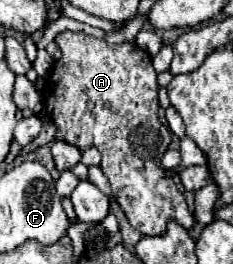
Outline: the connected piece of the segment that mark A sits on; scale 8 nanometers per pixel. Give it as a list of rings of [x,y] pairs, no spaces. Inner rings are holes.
[[[59,33],[55,43],[61,49],[61,59],[55,61],[51,77],[45,81],[43,99],[45,109],[51,115],[57,127],[57,141],[67,141],[77,149],[85,151],[89,147],[97,147],[103,161],[101,171],[111,183],[113,197],[117,199],[119,207],[127,215],[129,223],[141,231],[143,235],[161,235],[165,233],[165,225],[169,219],[175,219],[185,229],[193,229],[195,219],[189,215],[187,203],[179,189],[175,187],[173,179],[161,165],[161,159],[171,143],[171,133],[159,121],[159,101],[157,101],[157,73],[151,67],[151,57],[135,43],[121,43],[111,45],[105,39],[89,37],[85,33]]]

